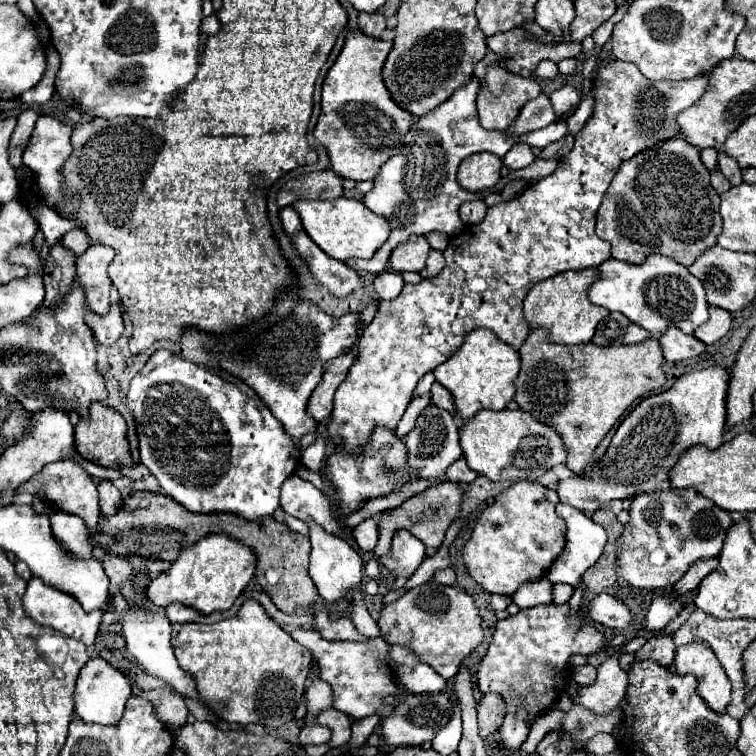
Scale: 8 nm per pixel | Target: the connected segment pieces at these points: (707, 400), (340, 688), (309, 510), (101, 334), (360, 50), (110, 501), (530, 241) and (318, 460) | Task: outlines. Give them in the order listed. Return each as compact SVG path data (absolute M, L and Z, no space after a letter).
M710 366L688 372L680 376L670 390L642 400L618 426L604 458L596 464L596 470L586 476L572 476L558 482L556 492L560 502L576 506L582 512L596 512L614 498L630 498L664 486L670 468L686 448L704 444L714 450L724 442L728 386L730 370L724 366Z
M298 630L292 636L306 648L320 666L320 678L330 684L334 694L334 708L348 714L352 720L360 720L372 714L382 714L386 708L386 696L400 696L402 678L398 664L390 656L390 646L382 638L370 638L364 642L328 642L314 630Z
M296 474L284 482L280 506L300 520L312 520L326 532L342 536L342 526L334 516L330 500L312 482L306 482Z
M110 304L108 312L104 316L98 316L86 308L86 324L92 328L92 334L100 344L112 344L124 332L122 312L120 312L118 304Z
M362 32L346 36L342 52L322 84L322 114L314 138L328 152L332 172L350 180L372 180L380 166L400 152L412 124L412 114L402 110L382 82L382 66L392 42L368 38Z
M100 480L98 482L98 494L100 494L100 512L102 514L116 514L116 510L122 504L120 490L112 484L112 480Z
M614 60L598 70L594 82L594 112L586 120L584 128L574 136L574 148L558 160L558 168L550 176L530 184L516 200L490 206L480 224L466 226L458 236L452 236L448 240L448 248L444 250L446 266L440 274L424 278L420 284L404 284L396 298L380 302L376 318L358 338L358 358L334 396L334 412L328 434L338 444L342 440L344 450L352 452L366 444L372 428L378 424L394 428L404 414L418 380L426 372L432 372L440 362L446 362L462 346L464 336L470 330L488 328L502 342L518 350L530 334L528 322L522 316L522 302L530 288L560 272L598 268L610 258L610 244L594 232L600 198L624 160L630 160L664 140L680 136L676 114L690 108L704 94L708 76L700 76L696 80L656 82L648 80L634 64Z
M316 434L314 444L308 446L306 450L302 450L302 464L312 470L320 470L324 454L326 454L326 440L322 434Z

